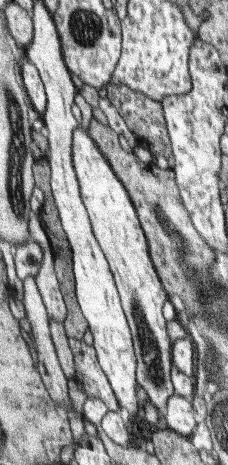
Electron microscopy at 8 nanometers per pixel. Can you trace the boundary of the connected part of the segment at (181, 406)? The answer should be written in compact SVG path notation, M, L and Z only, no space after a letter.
M181 395L169 397L167 409L162 413L162 426L177 432L180 436L189 438L195 430L195 410Z

